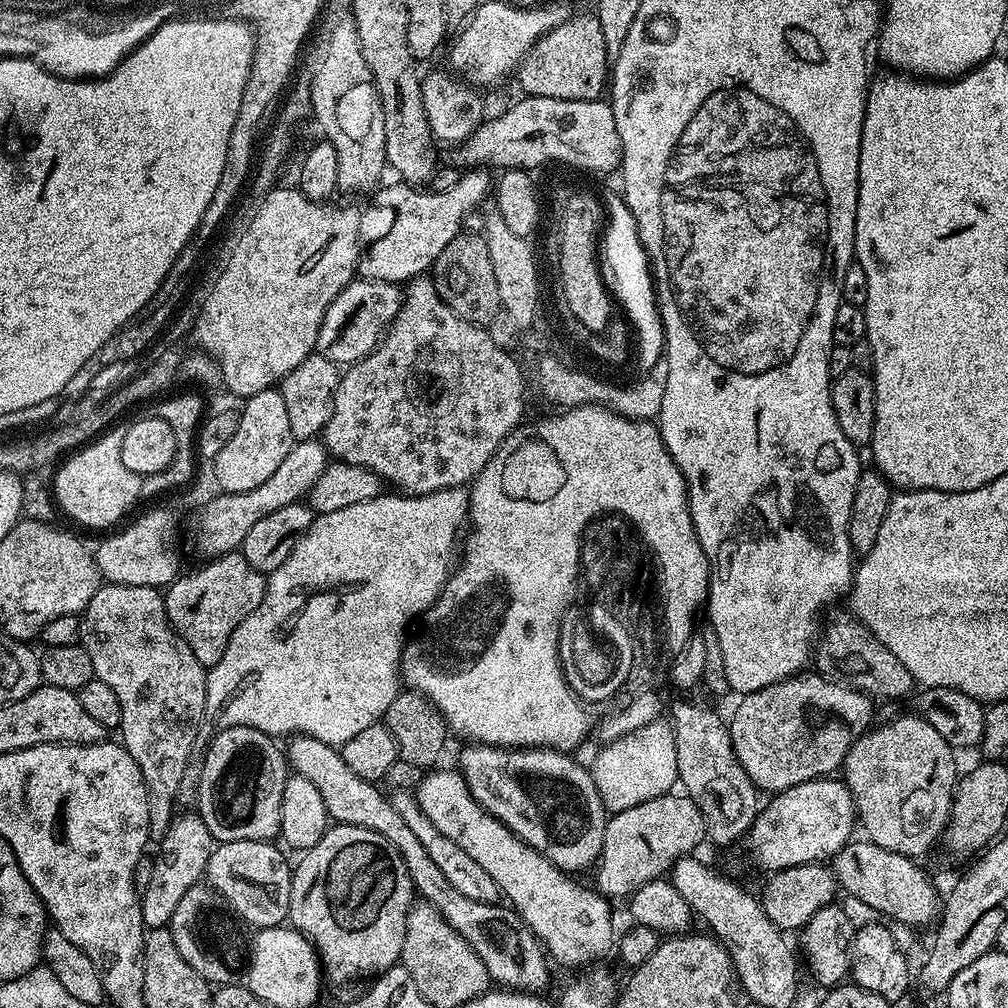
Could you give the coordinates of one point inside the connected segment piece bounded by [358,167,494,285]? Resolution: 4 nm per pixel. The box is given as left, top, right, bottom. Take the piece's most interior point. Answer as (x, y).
(423, 223)

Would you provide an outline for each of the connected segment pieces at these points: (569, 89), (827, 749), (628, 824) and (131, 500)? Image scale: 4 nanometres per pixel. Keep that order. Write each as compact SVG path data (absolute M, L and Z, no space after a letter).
M594 14L569 15L566 22L554 26L525 54L520 61L520 92L538 98L566 98L567 100L599 100L605 95L610 82L610 61L606 54L606 41L602 38L602 25Z
M797 674L782 682L774 682L762 690L754 690L730 717L734 754L742 769L750 776L761 793L775 794L790 790L802 782L828 778L841 767L853 742L869 731L874 720L874 704L863 692L849 688L824 674Z
M667 794L664 796L650 798L638 806L630 809L614 812L608 816L606 834L602 842L602 854L594 865L596 872L595 891L605 898L612 896L631 897L642 885L651 880L659 880L671 869L672 865L682 857L695 853L696 847L706 840L705 823L699 807L685 794Z
M112 426L79 450L73 451L59 465L61 468L55 469L54 500L61 513L65 512L70 519L88 528L111 529L119 525L119 520L138 504L142 478L122 463L123 437L124 428Z

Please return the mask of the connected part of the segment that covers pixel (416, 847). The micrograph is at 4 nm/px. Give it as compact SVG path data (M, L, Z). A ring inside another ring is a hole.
M293 735L287 741L287 744L286 759L291 771L297 776L310 778L310 782L314 782L314 786L318 789L318 794L322 794L322 802L326 802L326 810L329 817L335 823L362 826L366 830L378 830L378 834L382 834L382 838L386 838L388 842L400 851L402 858L406 862L406 870L410 870L410 878L419 899L423 903L434 906L442 914L442 918L446 918L446 922L450 922L450 926L454 926L454 930L458 930L458 934L462 934L462 938L466 938L466 942L472 947L474 954L478 954L478 958L482 958L482 966L486 966L488 979L493 985L514 992L540 994L545 991L543 988L548 984L549 957L545 953L543 944L525 926L524 919L516 911L508 906L500 908L501 905L499 903L474 902L474 898L466 898L466 894L461 894L460 891L454 890L454 885L446 882L445 876L442 875L442 870L438 870L438 866L431 860L430 854L426 854L426 849L422 847L422 842L418 842L418 837L410 831L410 826L406 826L406 821L398 814L398 810L394 810L391 799L387 795L383 796L376 789L379 787L373 781L358 778L358 774L354 774L354 770L350 770L350 766L346 766L346 762L340 757L339 751L333 745L326 742L318 742L316 738L298 735Z

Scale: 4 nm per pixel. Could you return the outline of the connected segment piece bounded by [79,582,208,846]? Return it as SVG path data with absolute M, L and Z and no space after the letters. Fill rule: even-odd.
M101 583L79 619L79 643L94 662L94 677L114 690L122 706L118 740L142 770L150 810L148 838L159 846L177 815L176 795L184 784L196 735L202 732L208 673L170 627L161 589Z

